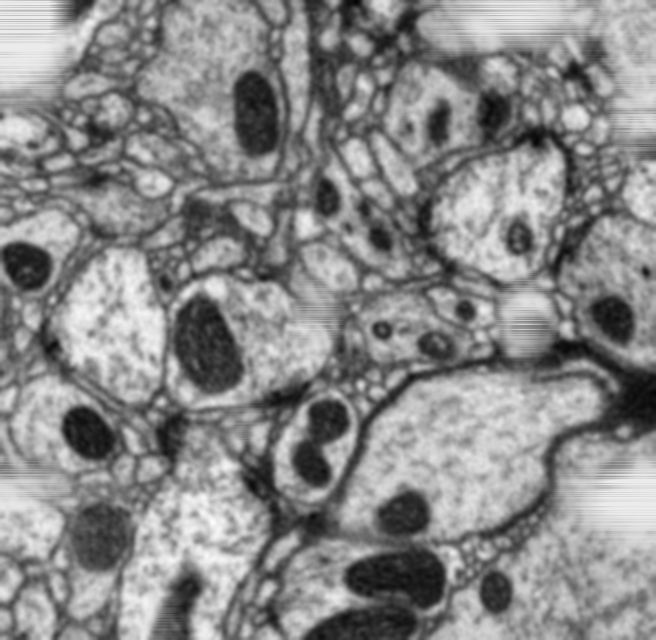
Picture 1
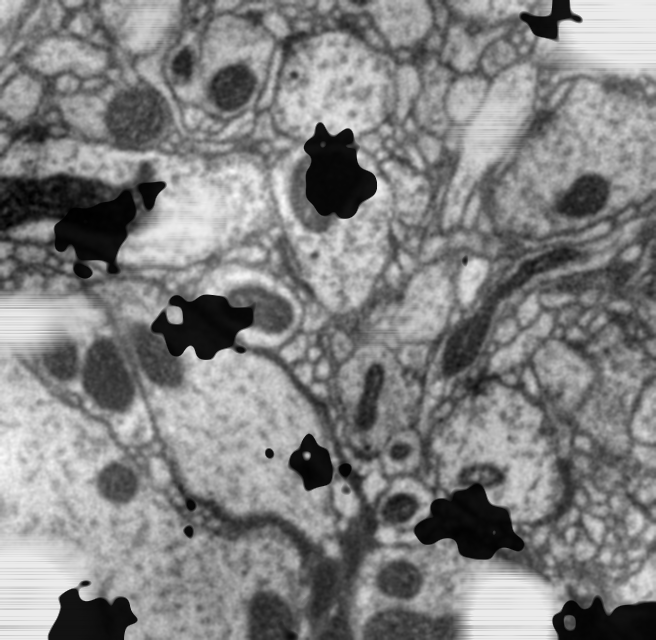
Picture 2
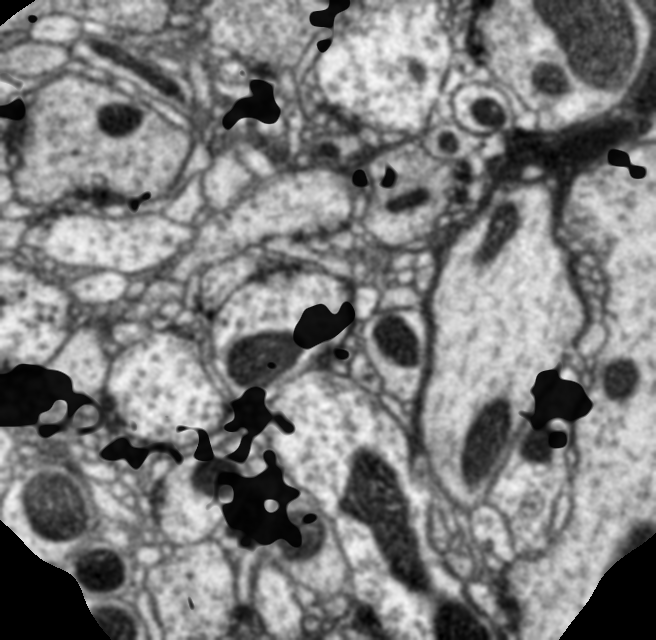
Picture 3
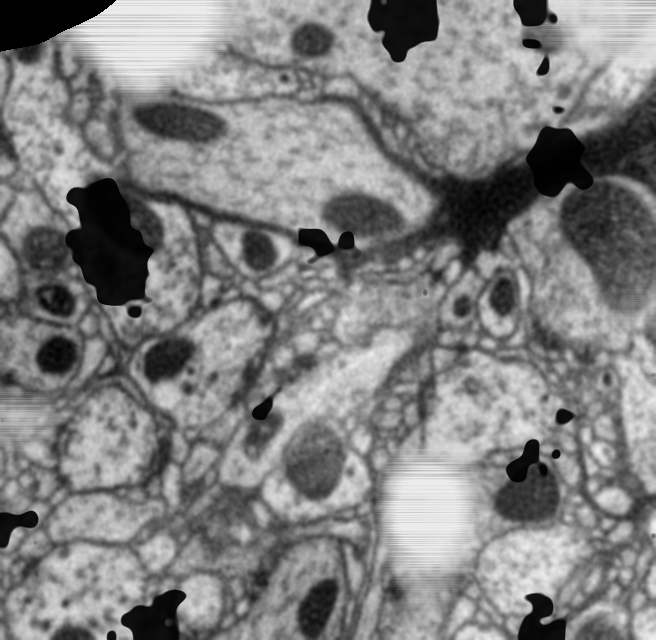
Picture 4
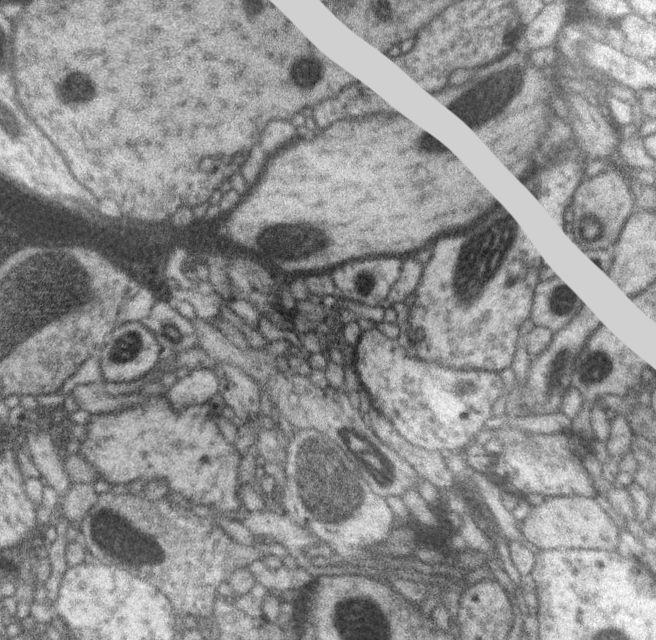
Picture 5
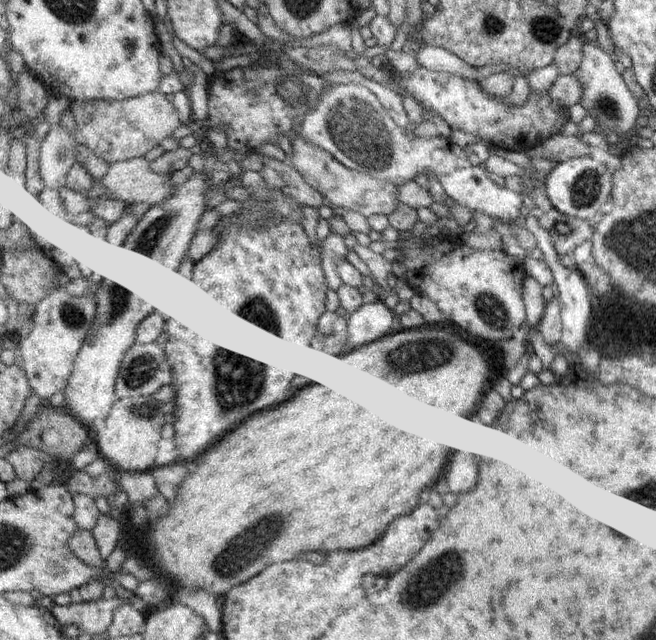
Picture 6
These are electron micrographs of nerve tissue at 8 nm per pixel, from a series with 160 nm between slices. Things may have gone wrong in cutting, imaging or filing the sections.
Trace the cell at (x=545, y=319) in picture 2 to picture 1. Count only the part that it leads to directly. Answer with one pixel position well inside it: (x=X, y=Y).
(x=403, y=180)

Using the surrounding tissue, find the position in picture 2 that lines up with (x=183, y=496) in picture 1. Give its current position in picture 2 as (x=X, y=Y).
(x=186, y=186)

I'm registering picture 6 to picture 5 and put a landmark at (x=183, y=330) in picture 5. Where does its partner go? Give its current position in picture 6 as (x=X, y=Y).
(x=529, y=225)

